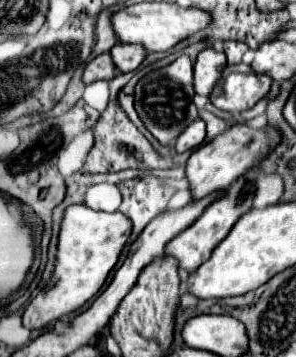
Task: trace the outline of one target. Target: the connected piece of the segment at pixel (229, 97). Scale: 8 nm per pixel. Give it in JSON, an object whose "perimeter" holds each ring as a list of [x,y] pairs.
{"perimeter":[[[229,72],[211,94],[211,102],[227,112],[249,110],[271,90],[271,78],[265,74]]]}

